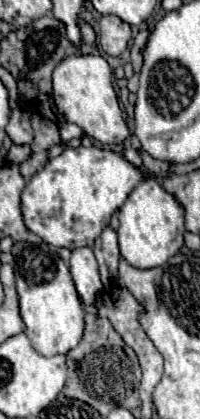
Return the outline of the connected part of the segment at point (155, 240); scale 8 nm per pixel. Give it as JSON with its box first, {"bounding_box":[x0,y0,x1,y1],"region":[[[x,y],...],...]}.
{"bounding_box":[118,178,184,268],"region":[[[146,178],[140,186],[132,190],[128,200],[120,208],[118,218],[120,254],[128,264],[136,268],[162,266],[184,246],[184,206],[170,192],[166,192],[156,178]]]}

